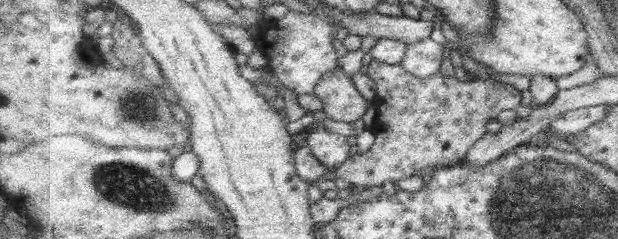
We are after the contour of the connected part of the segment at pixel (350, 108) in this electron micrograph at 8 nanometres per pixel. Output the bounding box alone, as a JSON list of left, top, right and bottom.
[314,69,369,126]

